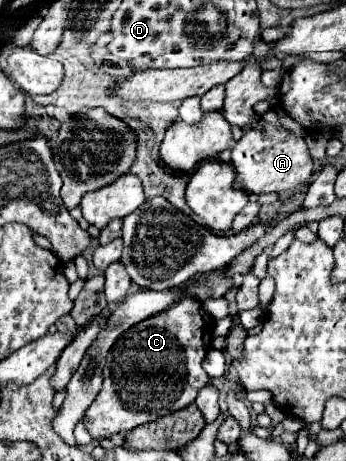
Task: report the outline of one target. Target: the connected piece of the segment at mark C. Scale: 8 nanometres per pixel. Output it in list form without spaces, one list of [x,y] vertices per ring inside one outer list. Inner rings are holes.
[[[184,297],[162,313],[156,313],[122,333],[114,347],[108,351],[102,389],[84,415],[84,425],[90,435],[94,439],[102,439],[120,431],[126,433],[132,431],[136,425],[156,421],[168,413],[190,405],[196,399],[196,393],[210,381],[210,377],[202,369],[202,361],[212,343],[212,325],[214,319],[202,309],[202,303],[194,301],[192,297]]]

